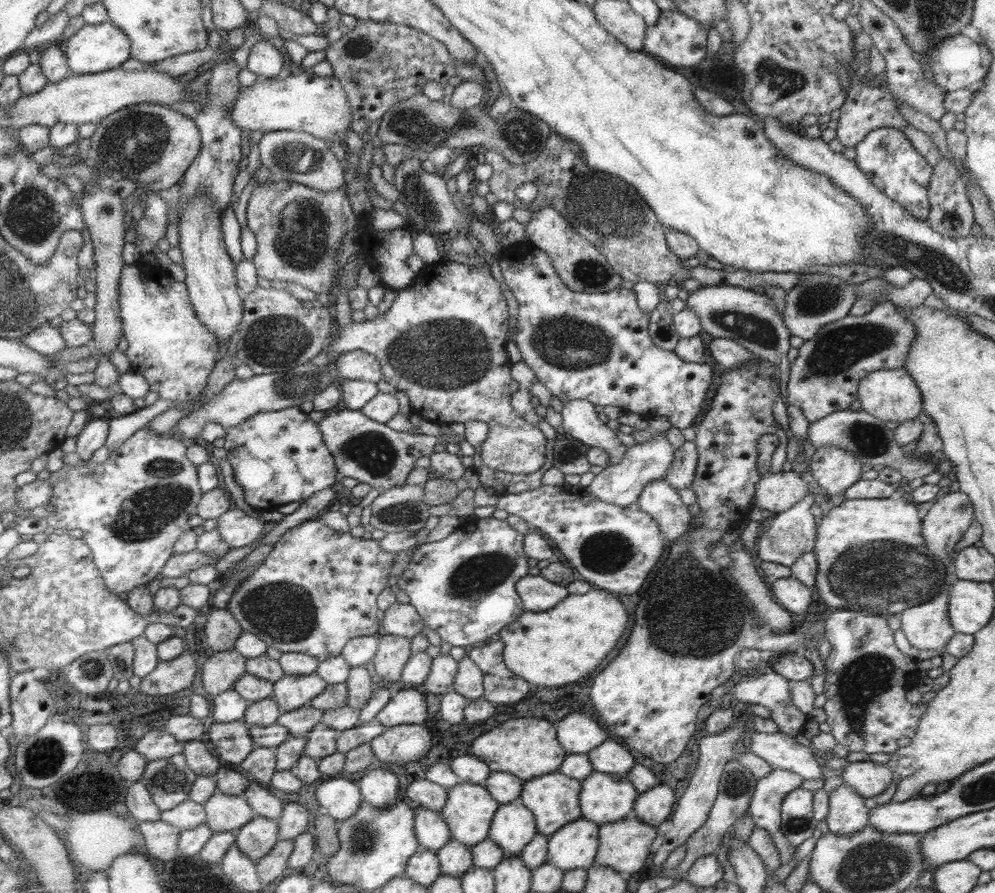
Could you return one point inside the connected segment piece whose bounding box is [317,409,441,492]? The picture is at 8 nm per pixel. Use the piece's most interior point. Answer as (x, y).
(371, 452)

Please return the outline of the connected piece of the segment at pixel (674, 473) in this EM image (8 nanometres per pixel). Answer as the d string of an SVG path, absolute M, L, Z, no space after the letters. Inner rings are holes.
M685 441L674 449L674 457L667 468L664 481L676 488L690 488L697 464L698 452L694 441Z

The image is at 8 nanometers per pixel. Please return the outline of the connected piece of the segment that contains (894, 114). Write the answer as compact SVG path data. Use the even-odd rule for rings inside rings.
M851 83L849 90L846 92L845 102L838 108L840 111L837 120L837 127L835 137L846 148L854 148L854 146L861 142L861 139L871 130L881 127L889 127L903 130L905 125L909 125L903 116L897 110L894 98L889 91L881 90L875 86L865 84Z

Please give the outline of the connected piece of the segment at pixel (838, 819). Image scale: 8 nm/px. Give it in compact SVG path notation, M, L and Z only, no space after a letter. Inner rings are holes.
M841 784L828 794L827 830L833 834L855 834L868 826L869 809L863 804L864 798L853 793L846 785Z

